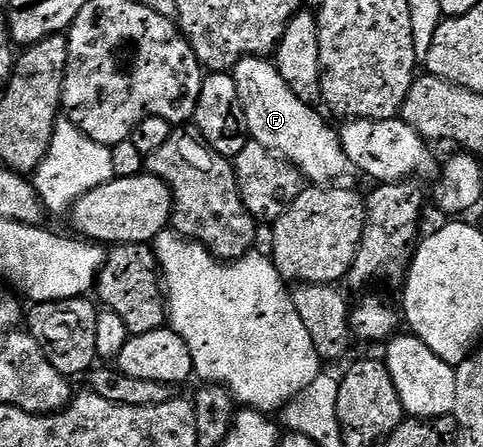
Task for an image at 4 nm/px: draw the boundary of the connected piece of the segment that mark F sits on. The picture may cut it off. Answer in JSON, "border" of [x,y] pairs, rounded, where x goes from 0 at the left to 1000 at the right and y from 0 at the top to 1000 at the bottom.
{"border":[[[516,123],[489,141],[478,168],[507,253],[513,306],[530,324],[553,329],[600,374],[617,383],[623,378],[648,412],[687,409],[681,407],[687,398],[702,396],[718,380],[718,356],[700,293],[673,282],[671,268],[631,230],[631,224],[617,219],[613,204],[592,188],[580,157],[563,136],[540,125]]]}

